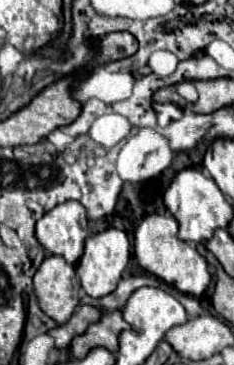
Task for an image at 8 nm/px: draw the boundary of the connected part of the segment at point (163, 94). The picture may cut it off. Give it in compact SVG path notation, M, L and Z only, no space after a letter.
M167 86L167 88L161 88L153 94L153 100L163 104L163 102L171 102L171 104L177 104L179 108L183 108L183 98L175 92L175 86Z

